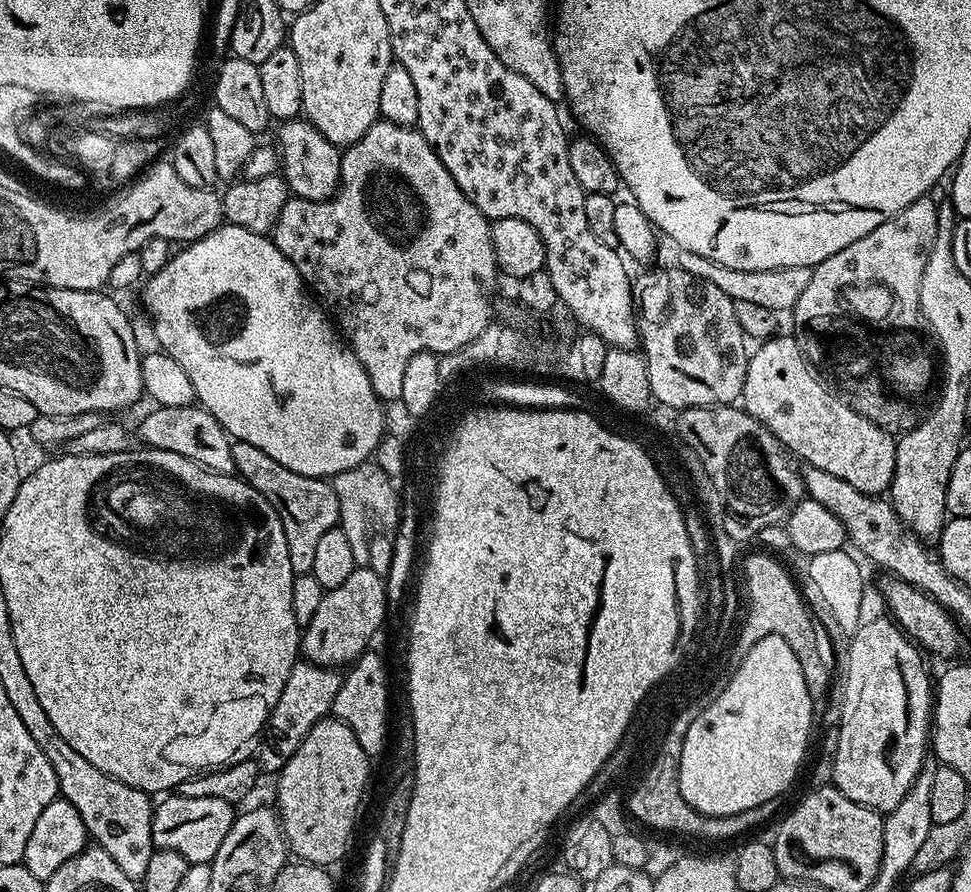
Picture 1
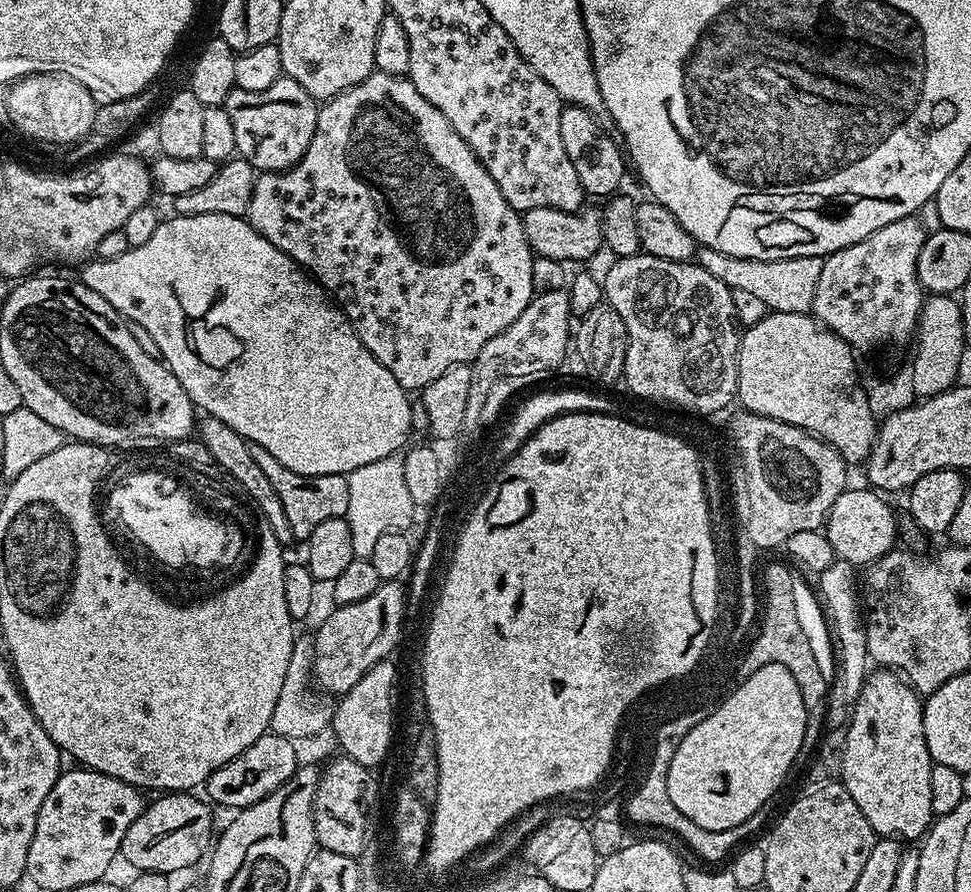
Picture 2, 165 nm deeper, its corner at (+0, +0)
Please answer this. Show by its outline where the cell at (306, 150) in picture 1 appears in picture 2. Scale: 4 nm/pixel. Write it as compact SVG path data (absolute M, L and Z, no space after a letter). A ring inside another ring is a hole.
M282 75L266 90L242 90L235 87L222 107L230 114L234 142L239 159L250 162L257 173L284 172L293 168L306 154L316 129L317 101L298 82Z

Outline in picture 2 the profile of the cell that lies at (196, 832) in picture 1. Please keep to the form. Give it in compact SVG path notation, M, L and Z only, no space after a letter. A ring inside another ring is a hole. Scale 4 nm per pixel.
M191 791L169 792L155 798L157 800L153 804L151 801L145 807L144 813L136 819L134 826L126 830L126 838L122 838L120 847L122 860L136 872L165 874L180 872L183 868L198 863L200 859L203 861L214 840L211 812L213 809Z

